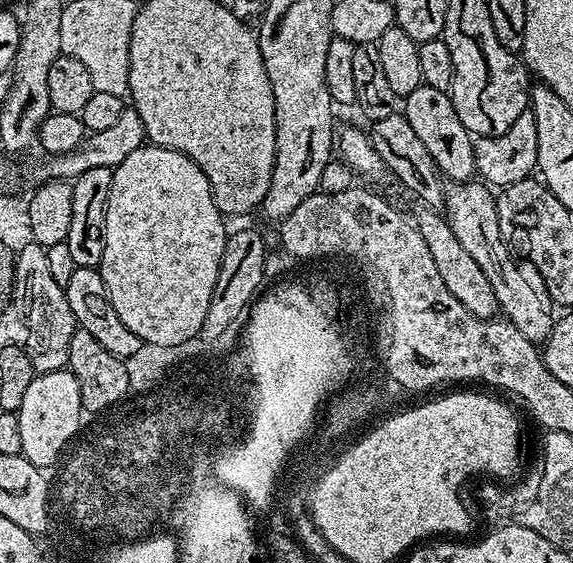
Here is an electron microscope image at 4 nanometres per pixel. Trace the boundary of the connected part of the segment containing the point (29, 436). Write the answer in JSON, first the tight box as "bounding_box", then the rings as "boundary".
{"bounding_box":[16,370,82,470],"boundary":[[[61,370],[36,375],[22,397],[19,412],[16,413],[18,426],[22,430],[24,457],[41,470],[48,470],[52,463],[55,465],[65,455],[69,445],[77,439],[81,431],[80,416],[82,417],[82,394],[72,372]]]}

